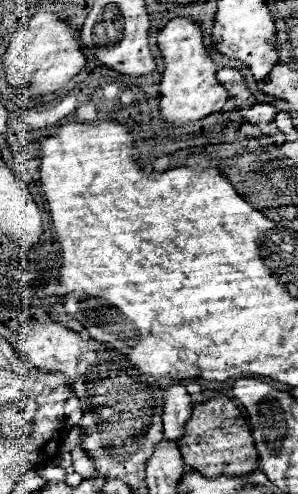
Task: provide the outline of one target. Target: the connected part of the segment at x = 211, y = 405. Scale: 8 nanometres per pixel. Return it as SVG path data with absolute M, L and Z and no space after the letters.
M228 397L208 399L192 405L192 417L184 425L184 435L176 441L188 469L196 469L204 477L244 475L258 469L254 439L242 411Z

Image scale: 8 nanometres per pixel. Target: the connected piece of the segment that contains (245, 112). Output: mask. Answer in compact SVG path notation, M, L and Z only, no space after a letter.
M254 103L250 107L242 107L240 115L244 117L244 121L250 121L250 123L256 123L262 131L270 133L272 127L270 123L274 121L274 115L276 115L276 105L274 103Z

